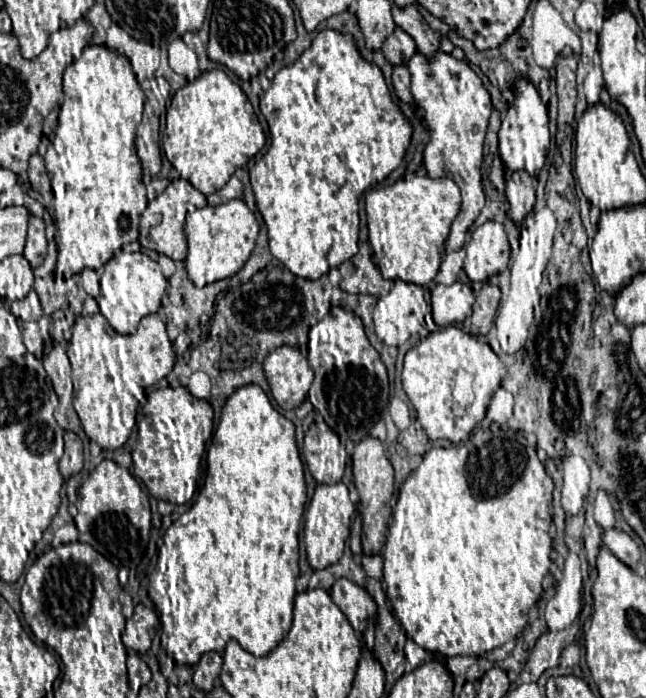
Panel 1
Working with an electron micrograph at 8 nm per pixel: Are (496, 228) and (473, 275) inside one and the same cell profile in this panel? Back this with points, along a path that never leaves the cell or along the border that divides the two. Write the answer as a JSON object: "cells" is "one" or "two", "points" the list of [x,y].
{"cells":"one","points":[[493,249],[481,259],[478,275]]}

